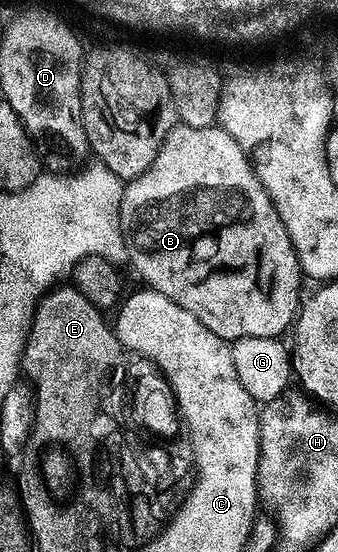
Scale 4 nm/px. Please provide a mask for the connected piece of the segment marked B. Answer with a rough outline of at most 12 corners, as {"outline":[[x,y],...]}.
{"outline":[[179,122],[125,181],[145,287],[233,342],[300,311],[246,151]]}

